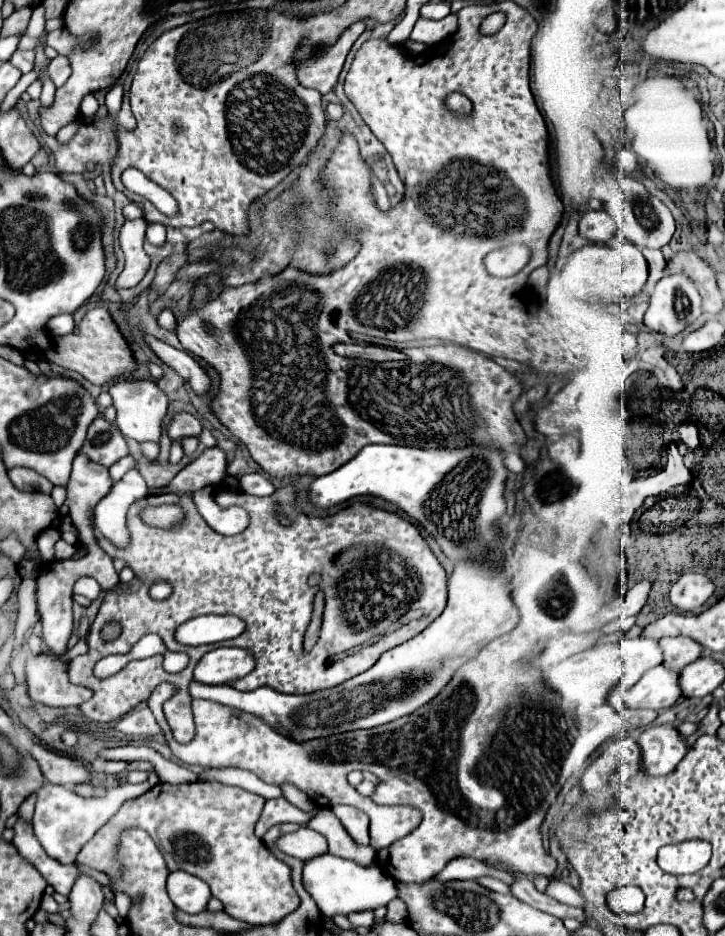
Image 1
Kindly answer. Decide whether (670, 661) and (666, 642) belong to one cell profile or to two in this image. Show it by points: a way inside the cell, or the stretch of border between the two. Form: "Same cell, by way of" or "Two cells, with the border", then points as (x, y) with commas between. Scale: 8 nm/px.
Same cell, by way of (668, 652)

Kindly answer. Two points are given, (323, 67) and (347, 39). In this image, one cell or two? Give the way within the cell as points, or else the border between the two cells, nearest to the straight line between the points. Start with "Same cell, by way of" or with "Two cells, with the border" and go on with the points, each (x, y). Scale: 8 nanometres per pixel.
Same cell, by way of (332, 53)

